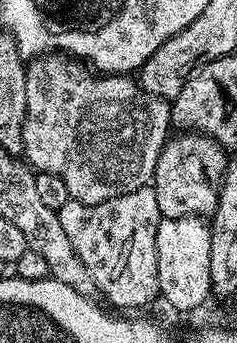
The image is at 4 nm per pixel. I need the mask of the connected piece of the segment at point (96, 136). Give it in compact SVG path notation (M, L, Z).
M63 53L32 58L26 69L21 155L36 172L44 171L61 177L71 198L91 207L118 195L133 193L133 189L146 187L154 180L157 157L161 157L161 149L167 144L167 130L173 127L168 100L158 99L144 91L130 74L98 75L88 70L82 62Z

